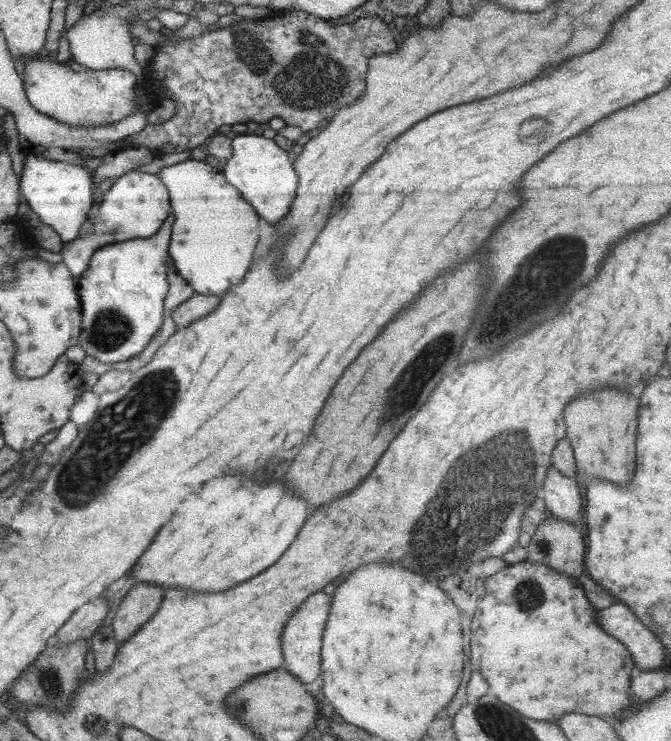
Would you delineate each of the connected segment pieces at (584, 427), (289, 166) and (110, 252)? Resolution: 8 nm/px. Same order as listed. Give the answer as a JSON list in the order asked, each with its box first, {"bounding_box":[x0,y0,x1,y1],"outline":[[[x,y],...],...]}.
[{"bounding_box":[564,388,638,484],"outline":[[[600,388],[594,392],[586,392],[576,396],[566,408],[564,408],[564,420],[566,420],[566,432],[572,446],[575,458],[576,472],[587,482],[590,479],[606,479],[612,482],[626,484],[634,476],[636,468],[636,426],[638,426],[638,398],[616,388]]]},{"bounding_box":[221,132,298,224],"outline":[[[234,132],[231,139],[232,154],[222,164],[221,169],[225,180],[234,186],[241,198],[249,202],[260,218],[270,224],[284,219],[291,210],[298,189],[298,174],[293,167],[293,155],[278,147],[274,139],[250,132]]]},{"bounding_box":[76,207,174,365],"outline":[[[170,207],[168,217],[154,236],[107,245],[96,250],[88,262],[88,268],[76,278],[76,291],[80,297],[82,312],[77,345],[84,350],[85,356],[92,356],[98,362],[114,365],[142,352],[158,332],[163,322],[164,297],[168,293],[166,257],[169,256],[167,248],[174,219],[174,211]]]}]

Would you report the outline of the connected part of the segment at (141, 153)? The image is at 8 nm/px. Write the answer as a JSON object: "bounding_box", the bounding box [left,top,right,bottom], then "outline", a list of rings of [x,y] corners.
{"bounding_box":[93,147,155,186],"outline":[[[124,147],[102,156],[102,162],[93,171],[96,186],[105,179],[122,177],[132,169],[152,162],[155,154],[144,147]]]}

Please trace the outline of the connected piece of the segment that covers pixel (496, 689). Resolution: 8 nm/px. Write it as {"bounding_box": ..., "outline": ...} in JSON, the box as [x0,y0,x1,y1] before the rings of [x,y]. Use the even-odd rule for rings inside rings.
{"bounding_box":[472,560,636,723],"outline":[[[524,560],[507,564],[484,579],[485,594],[477,600],[478,613],[472,618],[472,628],[478,630],[477,640],[482,648],[480,674],[490,688],[489,694],[528,718],[550,723],[557,723],[556,718],[566,712],[582,712],[599,718],[618,716],[631,706],[629,687],[636,670],[632,655],[622,642],[598,626],[596,610],[578,578]]]}

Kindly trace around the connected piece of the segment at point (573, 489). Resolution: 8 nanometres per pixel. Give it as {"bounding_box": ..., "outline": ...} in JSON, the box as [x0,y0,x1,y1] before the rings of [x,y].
{"bounding_box":[540,466,582,523],"outline":[[[551,466],[546,473],[540,496],[545,501],[547,512],[556,517],[571,523],[580,518],[582,500],[576,479],[562,475],[556,467]]]}

